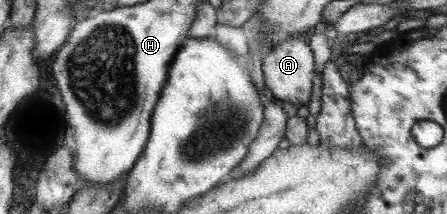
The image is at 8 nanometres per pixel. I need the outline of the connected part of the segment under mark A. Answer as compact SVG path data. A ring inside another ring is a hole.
M287 35L264 55L261 59L264 85L272 96L279 101L287 101L291 105L306 105L311 97L311 79L313 79L313 54L307 41L299 35Z

